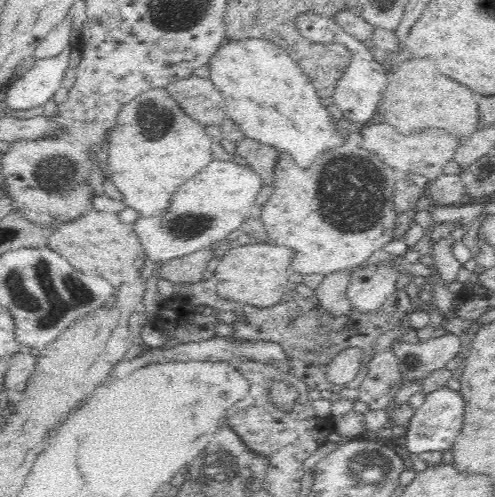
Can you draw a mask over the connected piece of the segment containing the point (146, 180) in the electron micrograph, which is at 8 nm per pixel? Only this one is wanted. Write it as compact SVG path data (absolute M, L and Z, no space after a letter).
M165 88L144 91L121 108L114 128L108 132L110 180L118 190L122 190L124 202L144 216L154 216L168 208L172 192L212 162L213 141L206 133L206 126L188 116L177 101Z

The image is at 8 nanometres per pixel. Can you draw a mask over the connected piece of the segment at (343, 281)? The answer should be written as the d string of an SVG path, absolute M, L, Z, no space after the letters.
M347 269L328 274L314 290L320 304L332 317L346 315L353 308L347 295L348 283L352 277L351 272L352 270Z

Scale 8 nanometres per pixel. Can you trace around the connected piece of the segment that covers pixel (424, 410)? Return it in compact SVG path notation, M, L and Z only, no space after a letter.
M444 386L428 393L423 404L415 409L405 434L406 450L412 454L450 450L464 422L464 397L460 391Z

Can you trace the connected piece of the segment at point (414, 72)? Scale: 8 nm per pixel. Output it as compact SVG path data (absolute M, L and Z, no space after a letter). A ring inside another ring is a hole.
M414 58L410 62L404 62L392 74L382 98L382 122L394 126L398 132L406 136L412 132L420 132L424 128L442 128L462 139L477 130L478 104L470 88L464 88L462 84L438 72L434 58ZM398 116L402 116L400 124Z

